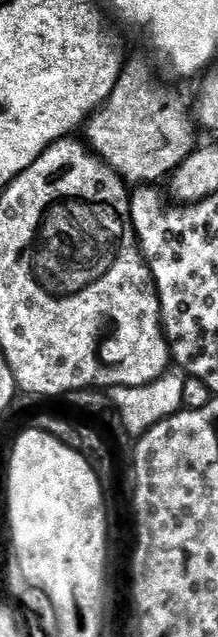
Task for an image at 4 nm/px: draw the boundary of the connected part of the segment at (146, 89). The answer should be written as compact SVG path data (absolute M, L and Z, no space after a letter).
M134 53L124 66L109 103L92 113L83 126L88 146L133 186L155 184L170 175L197 146L196 125L187 116L186 98L154 78L154 74L152 64Z

